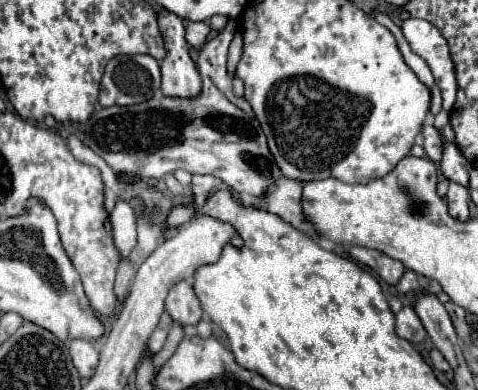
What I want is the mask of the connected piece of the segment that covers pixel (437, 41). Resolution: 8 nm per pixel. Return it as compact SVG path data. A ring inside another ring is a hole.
M413 17L401 23L401 31L409 41L411 51L429 65L443 95L443 109L449 111L457 95L457 79L453 73L453 61L449 61L449 47L445 45L445 39L435 25Z

